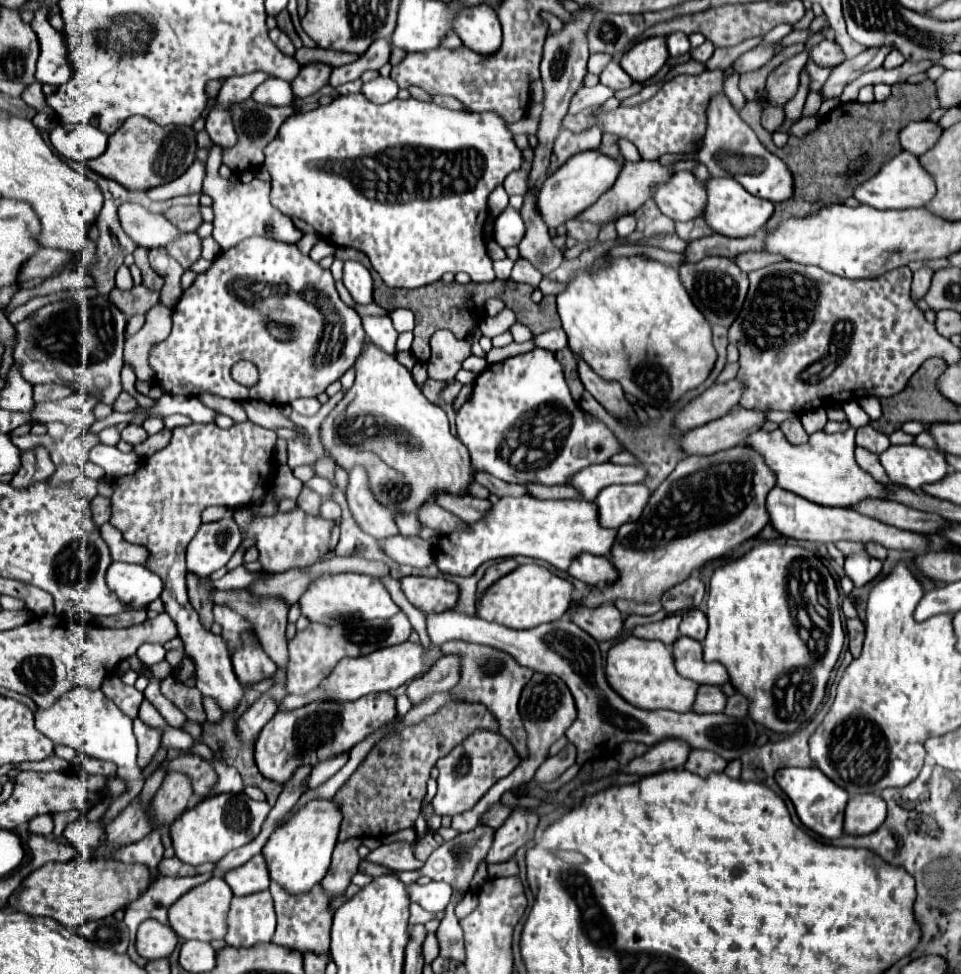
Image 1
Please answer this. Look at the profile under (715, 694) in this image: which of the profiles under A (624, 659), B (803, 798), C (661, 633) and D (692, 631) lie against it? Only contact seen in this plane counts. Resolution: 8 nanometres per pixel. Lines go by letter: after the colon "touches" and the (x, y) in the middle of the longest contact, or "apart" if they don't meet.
A: touches (696, 697)
B: apart
C: apart
D: apart

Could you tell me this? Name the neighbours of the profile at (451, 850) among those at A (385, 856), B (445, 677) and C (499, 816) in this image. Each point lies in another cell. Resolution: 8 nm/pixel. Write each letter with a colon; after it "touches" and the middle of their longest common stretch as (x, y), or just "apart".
A: touches (410, 870)
B: apart
C: touches (489, 826)

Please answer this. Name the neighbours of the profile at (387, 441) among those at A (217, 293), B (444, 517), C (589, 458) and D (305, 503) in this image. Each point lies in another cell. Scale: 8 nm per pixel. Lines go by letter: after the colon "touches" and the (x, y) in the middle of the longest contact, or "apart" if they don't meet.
A: touches (358, 354)
B: touches (421, 505)
C: touches (468, 452)
D: apart

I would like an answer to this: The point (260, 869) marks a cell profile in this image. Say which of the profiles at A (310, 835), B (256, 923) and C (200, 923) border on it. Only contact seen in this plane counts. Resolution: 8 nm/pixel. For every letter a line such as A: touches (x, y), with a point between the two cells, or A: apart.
A: touches (266, 865)
B: touches (251, 893)
C: touches (228, 885)

